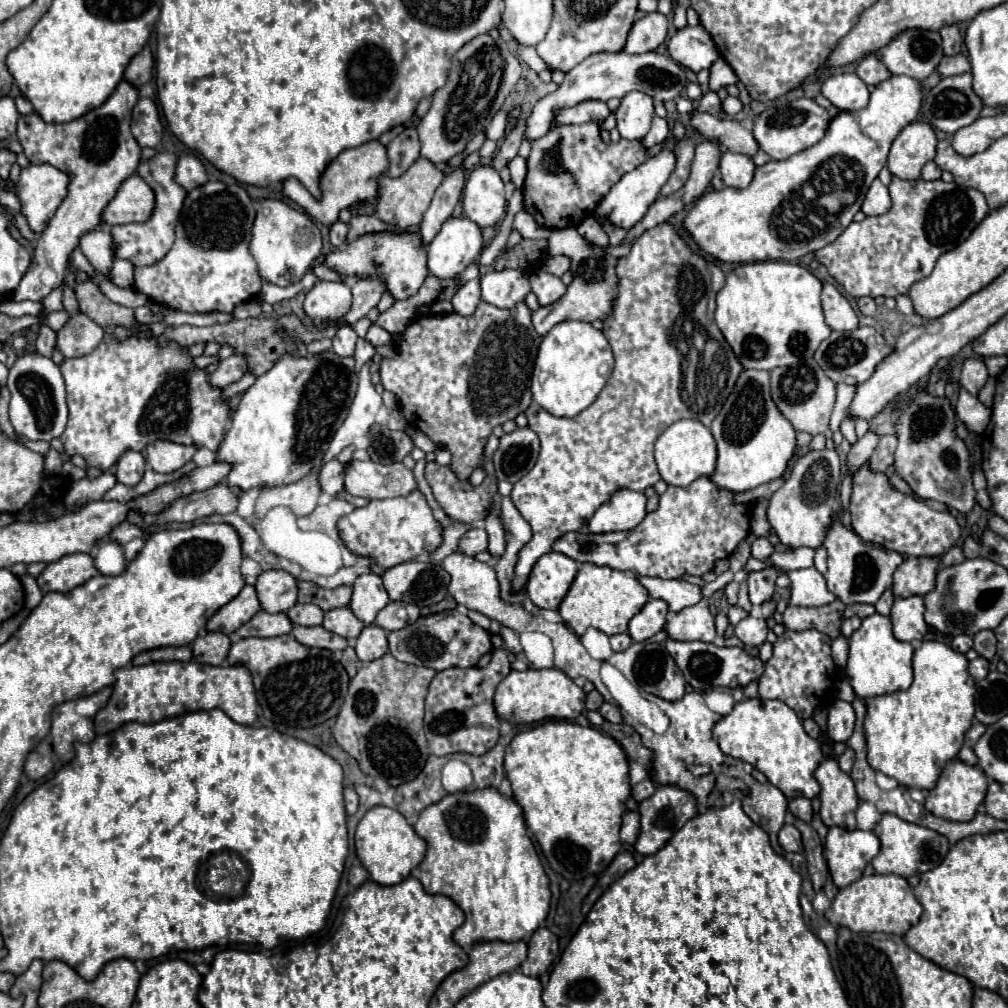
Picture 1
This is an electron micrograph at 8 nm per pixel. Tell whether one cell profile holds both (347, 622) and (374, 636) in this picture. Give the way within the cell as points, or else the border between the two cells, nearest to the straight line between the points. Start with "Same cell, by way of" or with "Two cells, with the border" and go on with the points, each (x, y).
Two cells, with the border (353, 643), (359, 637), (361, 630), (363, 630), (365, 626)

